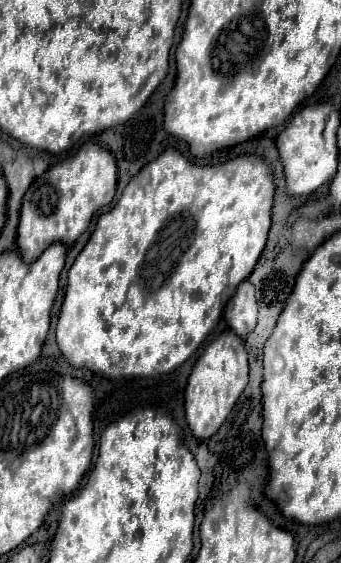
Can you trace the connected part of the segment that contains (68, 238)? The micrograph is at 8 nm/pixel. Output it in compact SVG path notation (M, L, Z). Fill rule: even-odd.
M84 144L72 158L54 164L26 190L18 224L18 252L26 262L38 256L54 242L72 246L90 226L92 216L102 206L108 206L116 194L116 160L114 156L96 146Z

